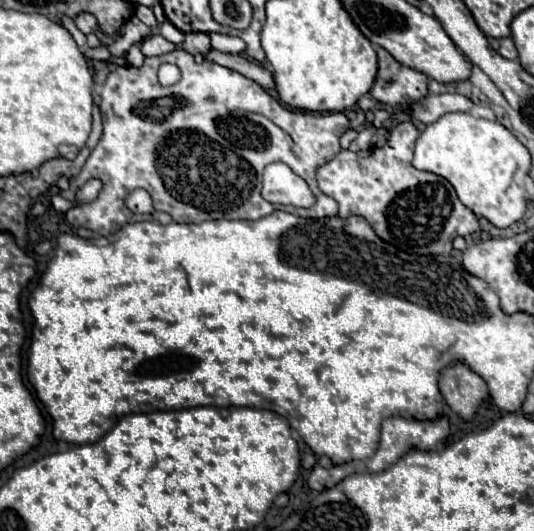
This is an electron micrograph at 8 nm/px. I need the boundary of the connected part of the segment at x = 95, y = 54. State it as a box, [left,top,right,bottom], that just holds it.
[84,48,111,61]

